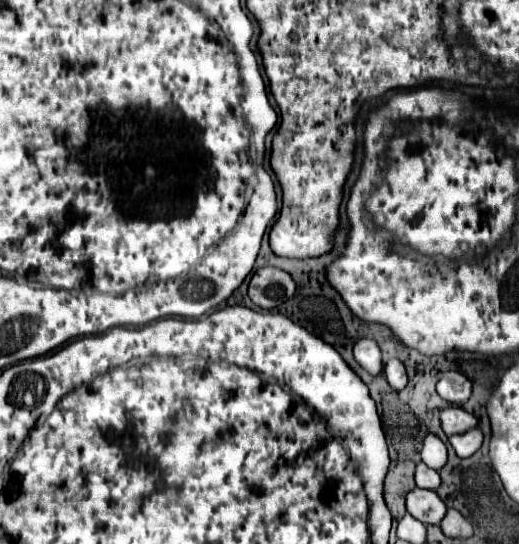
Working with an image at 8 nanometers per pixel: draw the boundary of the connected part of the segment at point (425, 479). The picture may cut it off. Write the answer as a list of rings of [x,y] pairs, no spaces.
[[[418,463],[418,467],[416,467],[416,485],[420,489],[432,489],[432,491],[436,491],[440,487],[440,475],[438,475],[438,471],[426,467],[424,463]]]

